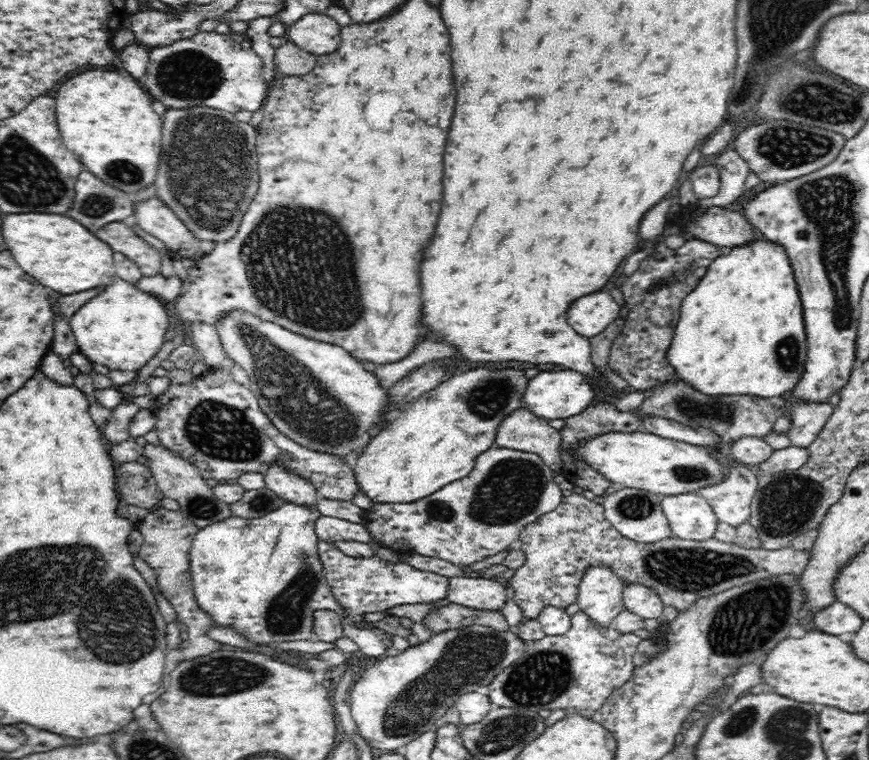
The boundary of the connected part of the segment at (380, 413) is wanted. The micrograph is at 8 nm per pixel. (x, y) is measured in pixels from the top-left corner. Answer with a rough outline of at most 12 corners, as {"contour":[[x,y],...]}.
{"contour":[[246,311],[215,327],[262,413],[345,461],[399,413],[341,346]]}

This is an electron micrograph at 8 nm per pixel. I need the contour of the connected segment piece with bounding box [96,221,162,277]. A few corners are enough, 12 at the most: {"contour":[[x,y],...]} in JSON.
{"contour":[[130,221],[96,232],[112,250],[137,263],[143,276],[160,273],[162,252]]}

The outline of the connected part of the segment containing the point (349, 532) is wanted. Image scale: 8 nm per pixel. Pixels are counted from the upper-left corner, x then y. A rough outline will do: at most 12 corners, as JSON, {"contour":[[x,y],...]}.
{"contour":[[330,516],[316,519],[319,540],[374,544],[363,523]]}

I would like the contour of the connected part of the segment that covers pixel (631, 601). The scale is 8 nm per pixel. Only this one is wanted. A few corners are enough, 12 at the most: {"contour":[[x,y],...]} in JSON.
{"contour":[[625,586],[623,605],[642,620],[662,616],[658,595]]}

